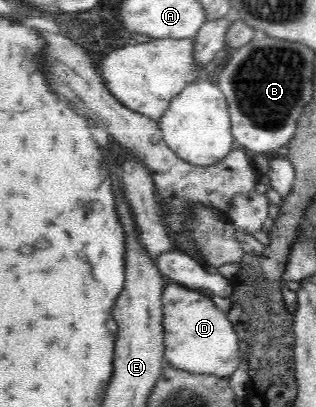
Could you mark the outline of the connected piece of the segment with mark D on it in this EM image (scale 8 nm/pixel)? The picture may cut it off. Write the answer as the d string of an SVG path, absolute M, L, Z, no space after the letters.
M167 281L162 295L165 364L175 370L231 378L239 369L239 338L228 314L219 310L206 293Z

